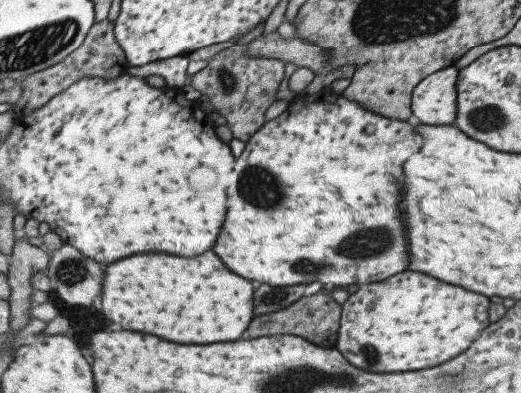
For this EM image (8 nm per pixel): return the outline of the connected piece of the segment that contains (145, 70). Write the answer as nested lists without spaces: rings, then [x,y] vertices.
[[[188,55],[159,59],[141,66],[129,66],[129,73],[147,78],[149,75],[160,75],[172,90],[182,89],[186,83]]]

